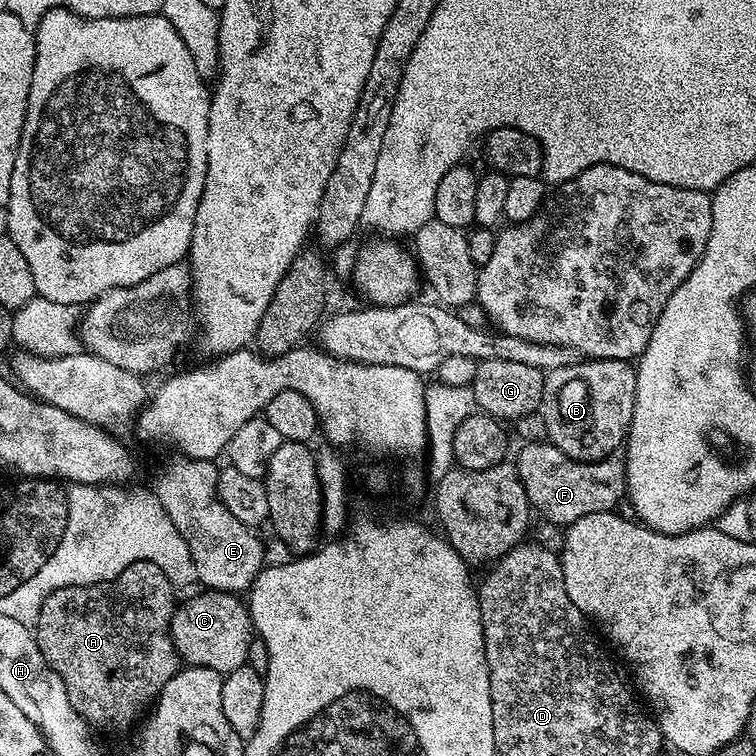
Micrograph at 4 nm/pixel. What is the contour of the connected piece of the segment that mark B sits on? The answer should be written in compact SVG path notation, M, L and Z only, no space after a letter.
M584 358L547 373L538 409L544 415L547 439L575 460L604 460L619 453L628 439L635 393L636 369L627 360Z

